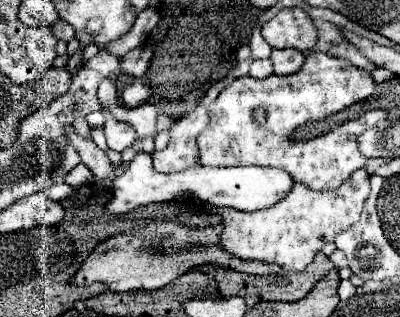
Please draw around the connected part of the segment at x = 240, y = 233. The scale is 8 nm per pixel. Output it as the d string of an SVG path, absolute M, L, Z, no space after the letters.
M358 169L348 181L342 183L338 191L318 193L304 183L294 183L284 199L268 209L260 209L254 213L244 213L238 209L216 209L216 205L196 205L196 201L182 203L200 209L206 215L220 217L220 249L242 259L259 260L280 265L282 269L302 271L308 263L312 263L314 255L320 253L326 243L332 243L338 233L350 229L360 219L368 195L370 175L366 173L366 169Z

